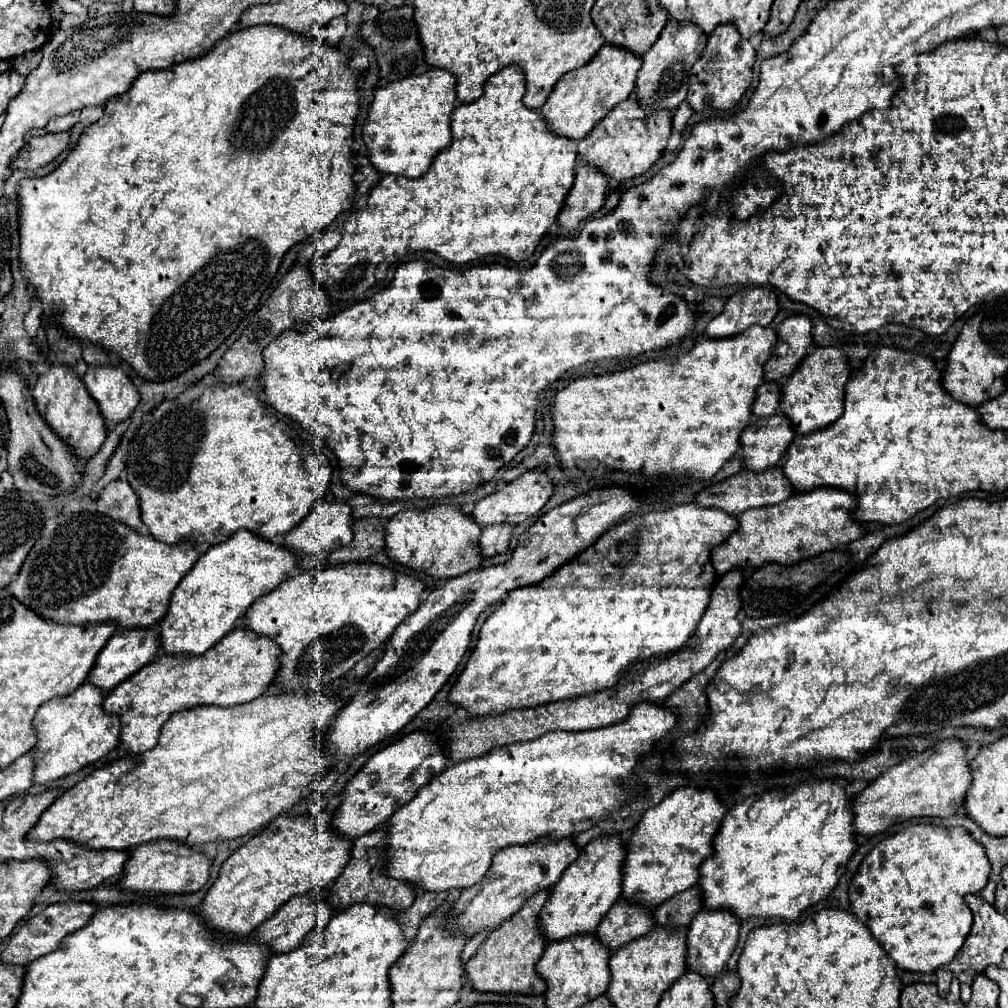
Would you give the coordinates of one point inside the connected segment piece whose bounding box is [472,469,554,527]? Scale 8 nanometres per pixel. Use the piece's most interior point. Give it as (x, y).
(525, 496)

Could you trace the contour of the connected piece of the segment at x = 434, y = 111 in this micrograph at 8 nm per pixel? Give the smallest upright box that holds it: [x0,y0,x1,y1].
[364,69,456,177]

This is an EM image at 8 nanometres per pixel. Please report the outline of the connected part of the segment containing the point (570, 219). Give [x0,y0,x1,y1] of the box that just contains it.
[558,163,608,229]

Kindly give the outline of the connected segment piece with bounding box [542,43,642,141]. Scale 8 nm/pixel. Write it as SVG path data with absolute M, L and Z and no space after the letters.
M612 43L602 45L602 49L592 57L590 63L562 75L556 83L554 91L542 107L542 115L546 117L550 129L576 141L584 139L614 105L630 97L636 87L636 73L640 69L640 63L642 59L624 47Z

